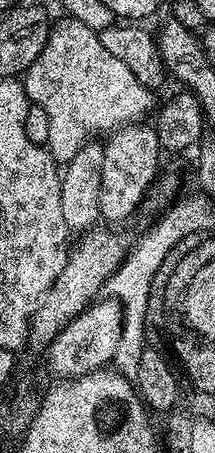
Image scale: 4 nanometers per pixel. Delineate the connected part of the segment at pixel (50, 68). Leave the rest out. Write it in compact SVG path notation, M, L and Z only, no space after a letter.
M63 16L61 20L53 22L48 43L44 43L44 51L40 51L36 63L32 63L32 67L26 70L24 84L31 105L41 107L48 114L46 148L50 150L59 166L65 167L72 159L72 155L83 149L86 142L95 135L141 122L145 118L142 117L145 113L155 112L156 104L154 105L155 94L152 90L144 83L140 83L140 79L136 79L136 75L132 75L132 71L128 71L128 67L124 67L124 63L120 63L116 55L111 55L104 47L104 43L100 43L99 30L84 27L84 23L68 16Z

